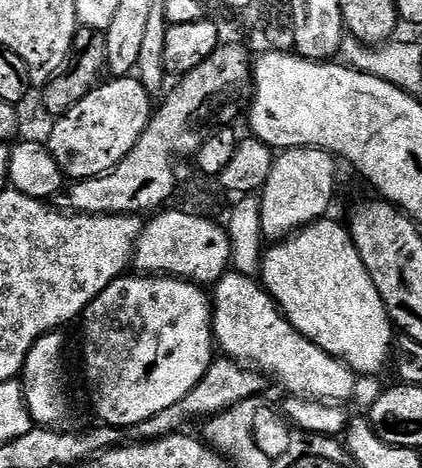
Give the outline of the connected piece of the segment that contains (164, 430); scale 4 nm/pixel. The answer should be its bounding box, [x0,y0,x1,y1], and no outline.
[129,358,268,442]

